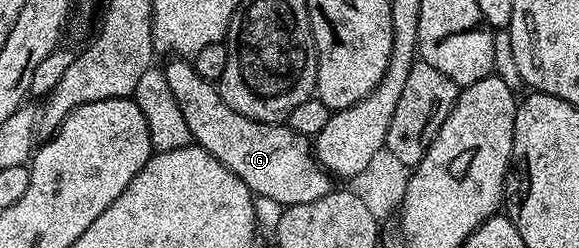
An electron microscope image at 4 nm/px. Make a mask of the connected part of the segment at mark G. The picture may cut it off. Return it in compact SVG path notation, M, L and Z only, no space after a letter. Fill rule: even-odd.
M183 57L168 58L167 68L163 71L165 89L173 93L173 101L177 101L177 109L181 109L181 117L185 117L185 125L189 125L192 140L198 146L204 147L225 169L229 169L251 190L252 196L271 197L284 207L305 205L305 201L317 201L317 197L325 197L333 189L332 176L328 175L315 161L312 144L308 136L298 135L292 127L278 123L258 123L255 119L245 117L229 105L225 105L223 96L219 94L214 82L207 82L199 76L193 63Z

